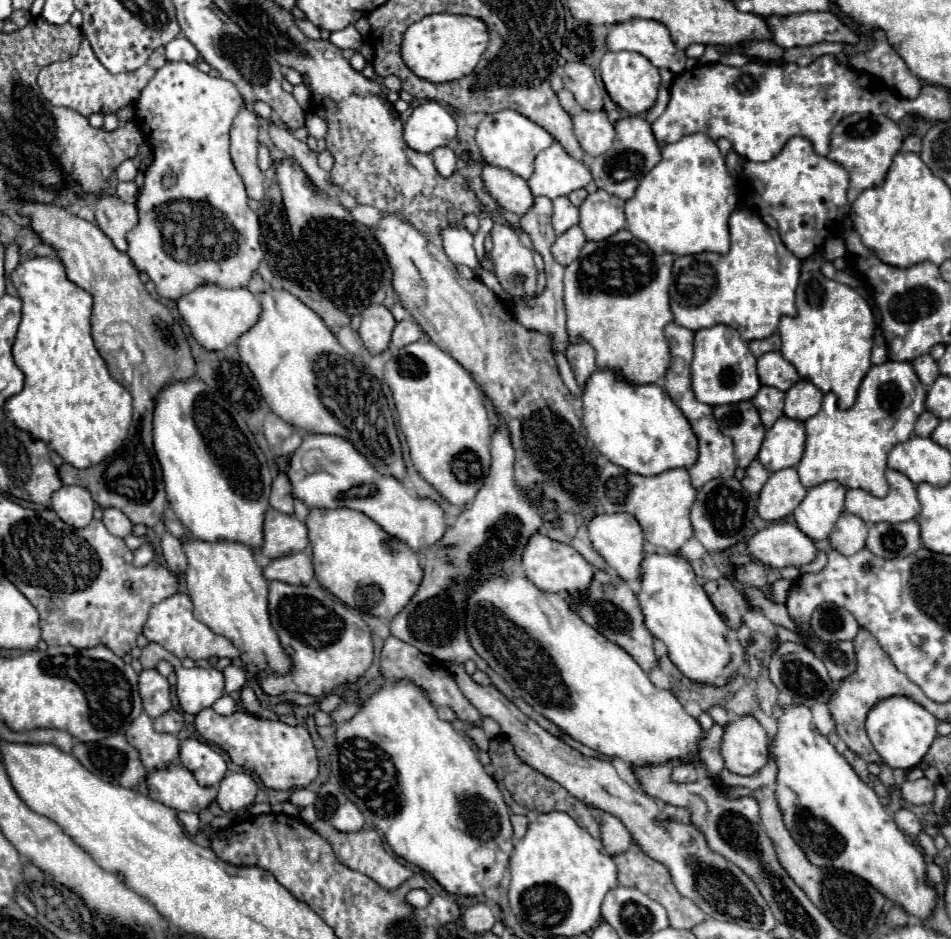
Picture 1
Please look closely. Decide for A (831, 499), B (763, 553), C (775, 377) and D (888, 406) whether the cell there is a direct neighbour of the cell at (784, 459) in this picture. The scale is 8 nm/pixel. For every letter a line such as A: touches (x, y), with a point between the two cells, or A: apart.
A: apart
B: apart
C: apart
D: touches (804, 444)

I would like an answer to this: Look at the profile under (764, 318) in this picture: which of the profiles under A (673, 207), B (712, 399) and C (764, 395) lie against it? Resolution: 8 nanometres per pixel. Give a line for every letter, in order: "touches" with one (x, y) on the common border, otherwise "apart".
A: touches (713, 251)
B: touches (726, 325)
C: apart

